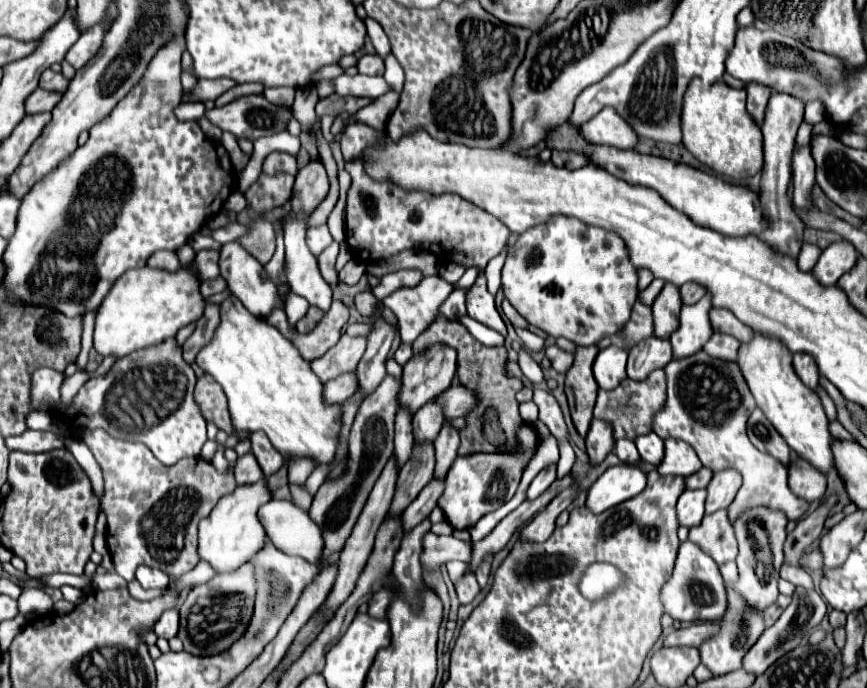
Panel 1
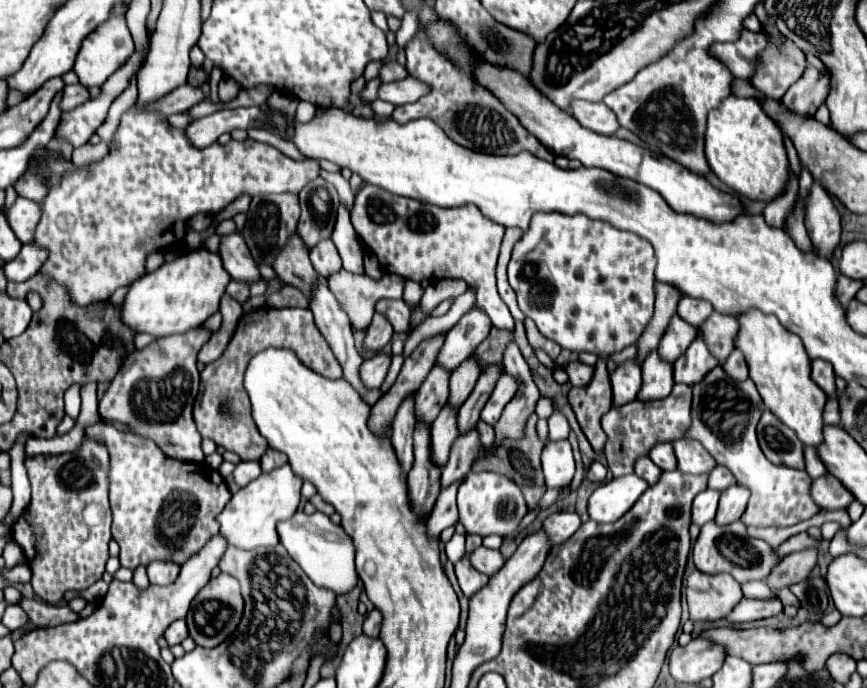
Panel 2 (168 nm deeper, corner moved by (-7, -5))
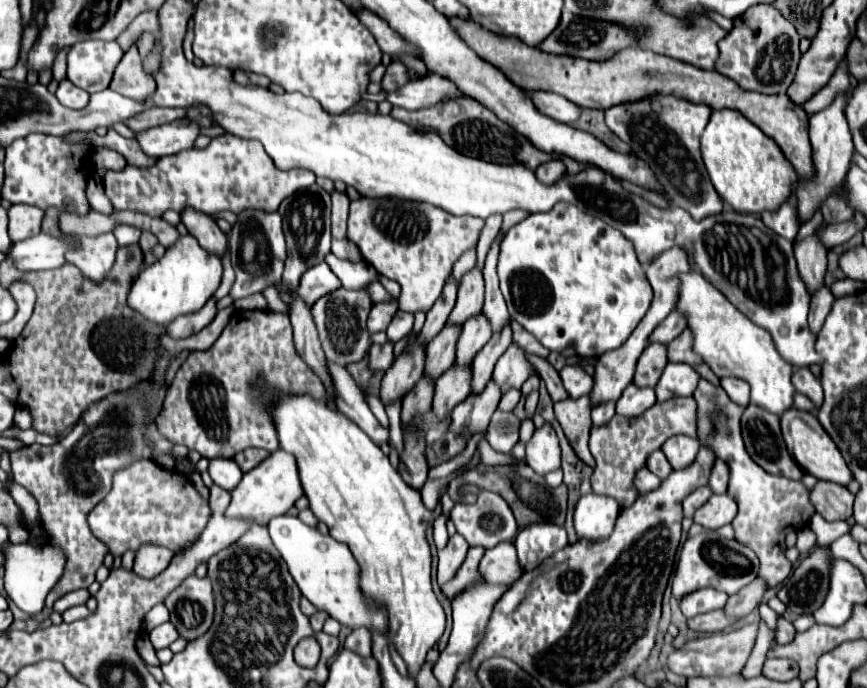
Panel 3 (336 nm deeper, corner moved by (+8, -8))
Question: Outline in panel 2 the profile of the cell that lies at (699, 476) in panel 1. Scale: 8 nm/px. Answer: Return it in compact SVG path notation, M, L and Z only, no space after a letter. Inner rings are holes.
M717 465L717 467L709 473L709 487L711 487L711 489L723 491L723 489L735 485L735 483L737 483L737 481L735 481L733 473L731 473L727 467L723 467L723 465Z

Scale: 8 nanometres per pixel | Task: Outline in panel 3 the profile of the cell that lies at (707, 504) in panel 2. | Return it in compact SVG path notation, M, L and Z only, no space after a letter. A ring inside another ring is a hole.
M702 486L702 488L698 488L698 490L694 490L692 494L688 494L686 496L686 500L684 500L684 516L686 518L692 518L694 516L694 512L708 500L712 496L712 490L708 488L708 486Z

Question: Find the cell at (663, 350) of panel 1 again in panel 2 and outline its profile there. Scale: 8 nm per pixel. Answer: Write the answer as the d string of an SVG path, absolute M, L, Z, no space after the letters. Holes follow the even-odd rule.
M657 351L651 353L651 357L647 357L647 361L643 361L643 385L637 393L639 401L655 401L655 399L663 399L671 393L673 389L673 373L671 373L671 363L659 359Z

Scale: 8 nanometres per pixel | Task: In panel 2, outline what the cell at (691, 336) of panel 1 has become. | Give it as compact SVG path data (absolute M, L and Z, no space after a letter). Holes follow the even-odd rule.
M699 337L691 343L691 347L687 349L687 353L683 353L683 357L679 357L673 363L673 379L675 383L685 383L685 385L695 385L699 381L703 381L703 377L717 367L715 357L711 357L711 353L707 353L707 345L703 345L703 341L699 341Z

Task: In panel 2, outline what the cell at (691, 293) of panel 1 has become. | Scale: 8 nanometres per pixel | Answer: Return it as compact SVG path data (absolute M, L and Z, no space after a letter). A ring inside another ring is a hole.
M683 297L683 301L679 303L679 309L677 309L677 315L693 327L699 327L711 313L713 313L711 303L693 299L693 297Z

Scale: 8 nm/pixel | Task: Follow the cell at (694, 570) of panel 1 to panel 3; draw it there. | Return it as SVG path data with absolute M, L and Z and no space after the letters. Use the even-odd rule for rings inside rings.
M700 588L696 592L690 592L680 600L680 610L686 618L694 618L704 612L712 612L718 608L724 608L728 602L726 592L718 592L714 588Z

